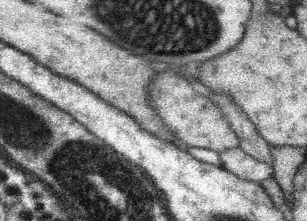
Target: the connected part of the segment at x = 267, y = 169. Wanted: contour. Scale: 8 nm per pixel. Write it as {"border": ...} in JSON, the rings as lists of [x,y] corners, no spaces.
{"border":[[[238,146],[220,151],[218,159],[221,168],[243,181],[261,183],[272,173],[271,165],[253,159]]]}

